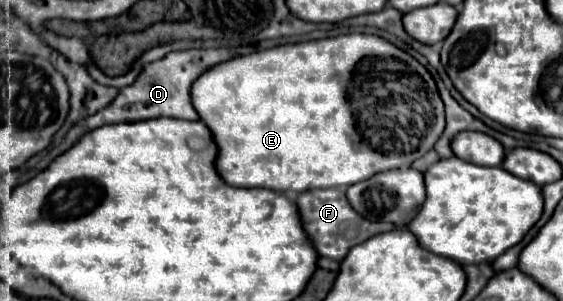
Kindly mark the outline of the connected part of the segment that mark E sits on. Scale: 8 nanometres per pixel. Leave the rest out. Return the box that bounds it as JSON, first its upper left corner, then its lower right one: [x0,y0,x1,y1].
[191,34,445,194]

